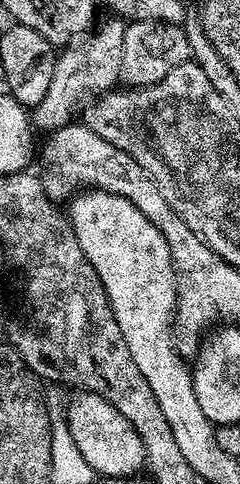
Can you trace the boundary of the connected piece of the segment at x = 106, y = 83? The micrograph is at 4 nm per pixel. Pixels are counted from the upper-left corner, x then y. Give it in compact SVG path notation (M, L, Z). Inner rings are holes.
M110 19L103 25L100 23L78 42L64 47L56 55L53 82L49 82L49 90L45 98L41 98L39 105L30 113L30 121L38 131L40 128L43 134L50 134L56 132L58 128L64 128L66 124L76 119L75 111L78 110L79 103L81 103L81 108L84 102L112 91L120 83L119 71L121 70L122 36L125 24L122 19Z

